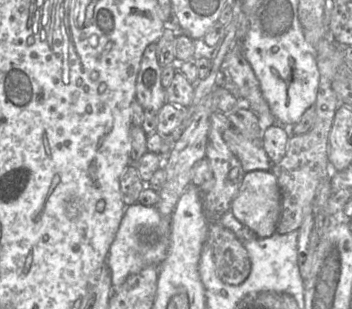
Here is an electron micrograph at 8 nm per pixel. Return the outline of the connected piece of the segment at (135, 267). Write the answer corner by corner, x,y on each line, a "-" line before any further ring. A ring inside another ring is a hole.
140,203
125,208
116,236
109,247
107,265
111,272
112,288
121,286
127,277
140,272
148,266
160,266
168,255
170,236
157,235
156,243
149,243
150,233
143,233
142,228
157,227
162,215
155,206
144,206

